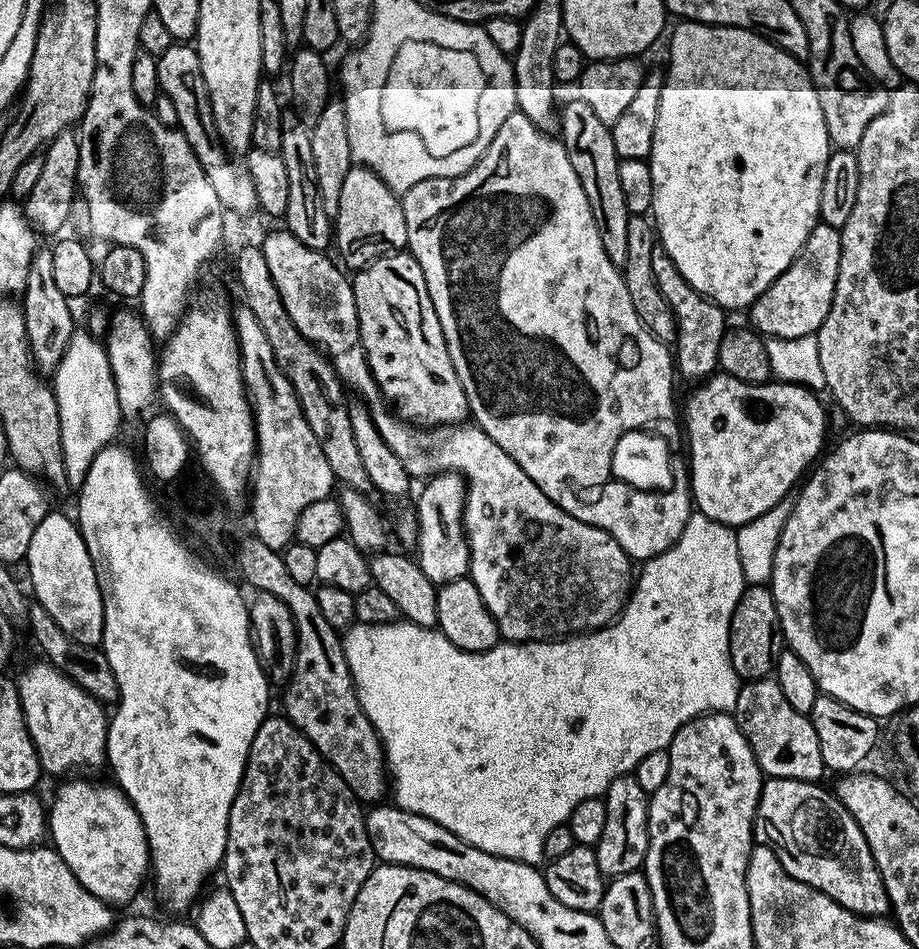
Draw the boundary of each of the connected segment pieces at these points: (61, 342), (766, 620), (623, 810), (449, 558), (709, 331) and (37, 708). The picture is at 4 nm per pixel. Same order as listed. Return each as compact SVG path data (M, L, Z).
M37 247L30 266L30 274L22 293L22 307L28 344L32 350L32 362L41 373L55 373L70 346L73 334L78 331L78 324L72 317L72 308L68 304L71 304L69 297L64 296L58 282L54 282L54 262L52 261L51 247Z
M762 584L745 587L730 622L730 662L736 675L744 682L771 677L776 671L778 654L785 648L771 587Z
M635 775L619 776L610 782L603 794L606 806L606 826L602 838L594 845L598 858L598 870L606 878L630 874L643 869L648 849L648 797L649 793L638 786Z
M442 472L431 477L420 492L414 511L418 536L414 559L422 574L434 585L462 580L468 576L468 540L464 536L464 499L468 493L464 477L456 472Z
M657 242L653 255L654 282L658 282L658 290L662 290L662 298L670 302L670 310L674 310L676 319L676 338L674 341L674 368L692 382L703 382L717 371L720 359L718 350L722 346L722 338L726 331L724 324L725 309L717 306L711 296L703 296L674 266L670 254Z
M47 662L32 664L21 676L18 676L22 714L28 727L30 738L34 742L34 750L40 755L40 767L45 773L63 777L72 774L75 768L96 768L103 765L108 751L108 721L109 713L105 705L95 700L90 693L82 690L69 676Z

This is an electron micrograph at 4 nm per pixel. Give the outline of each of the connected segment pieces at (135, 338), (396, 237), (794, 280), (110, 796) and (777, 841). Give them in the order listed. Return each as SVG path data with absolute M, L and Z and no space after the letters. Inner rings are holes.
M112 312L108 321L106 347L110 368L118 390L121 417L136 420L144 416L158 400L158 352L143 315L132 312Z
M352 167L346 174L346 182L342 182L342 198L338 202L338 210L334 213L334 248L340 251L339 259L348 270L359 270L372 264L378 258L389 256L391 252L403 252L408 246L406 230L406 214L401 197L378 178L368 168Z
M817 222L796 261L753 302L750 315L755 331L768 338L802 338L817 332L830 314L841 258L840 229Z
M76 778L63 781L65 784L57 790L52 804L50 800L50 807L46 812L46 828L50 833L50 840L52 836L51 843L86 891L100 900L107 901L109 905L124 904L139 890L144 876L146 880L150 872L148 839L144 833L142 818L115 783L95 784L92 780L72 779Z
M777 776L765 779L760 791L760 801L756 811L755 827L764 831L763 839L768 847L774 850L778 862L782 862L784 872L798 882L806 882L814 890L834 898L846 910L850 910L855 916L865 918L884 918L889 915L890 905L886 886L880 877L878 866L872 857L870 846L850 810L842 806L842 802L831 791L824 789L825 785L810 780L791 780L790 778L778 778Z

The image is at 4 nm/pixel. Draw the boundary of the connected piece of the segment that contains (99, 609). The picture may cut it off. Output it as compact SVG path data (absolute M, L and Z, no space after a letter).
M49 511L48 516L38 522L34 538L30 538L27 564L35 603L42 605L70 638L83 644L99 645L104 638L104 603L77 521L71 515Z

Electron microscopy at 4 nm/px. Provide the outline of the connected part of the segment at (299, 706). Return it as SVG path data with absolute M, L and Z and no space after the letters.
M254 534L247 535L241 538L240 548L232 552L232 560L241 578L253 584L256 592L269 592L274 598L286 602L294 618L296 661L292 678L283 689L283 715L317 748L326 763L340 773L356 797L365 805L375 806L385 799L390 788L384 744L356 697L356 686L344 657L341 637L337 629L326 622L322 610L318 610L315 591L290 578L283 555L270 550L270 546L263 544Z

